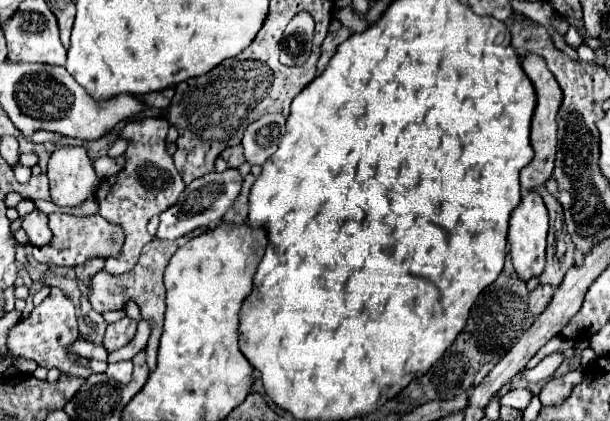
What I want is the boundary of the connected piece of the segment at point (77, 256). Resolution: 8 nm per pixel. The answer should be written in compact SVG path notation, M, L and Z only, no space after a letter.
M50 213L48 219L54 239L44 247L34 249L36 261L48 265L60 265L60 267L76 267L88 259L96 259L96 257L108 259L120 255L120 245L124 243L124 231L120 229L120 225L112 225L110 221L104 221L104 217L100 215L74 217L68 213Z

